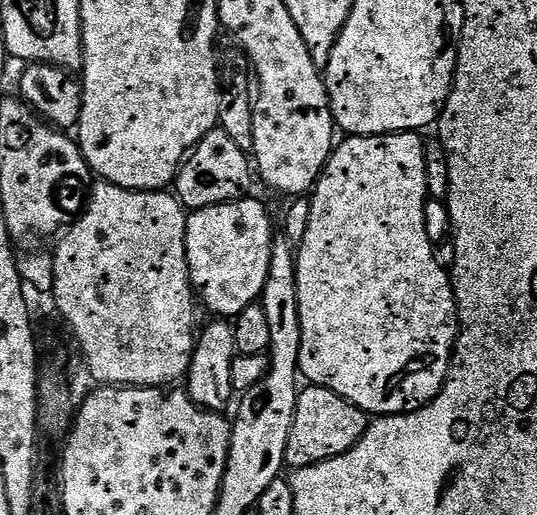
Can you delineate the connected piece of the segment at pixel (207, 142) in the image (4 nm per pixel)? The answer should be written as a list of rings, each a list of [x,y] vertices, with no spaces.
[[[217,127],[211,130],[186,157],[186,163],[178,171],[176,195],[187,209],[207,208],[217,204],[227,204],[229,200],[249,197],[254,180],[256,184],[248,152],[236,146],[236,142],[222,127]]]

